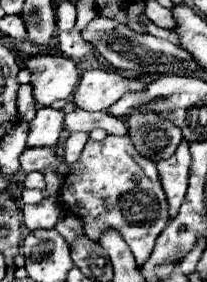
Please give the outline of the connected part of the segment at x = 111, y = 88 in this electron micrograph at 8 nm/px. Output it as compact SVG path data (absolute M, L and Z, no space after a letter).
M89 70L81 76L81 82L73 94L73 102L85 110L107 110L125 92L145 90L147 84L131 80L115 70Z

